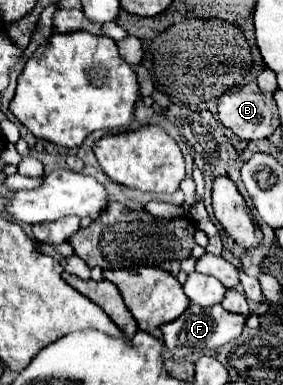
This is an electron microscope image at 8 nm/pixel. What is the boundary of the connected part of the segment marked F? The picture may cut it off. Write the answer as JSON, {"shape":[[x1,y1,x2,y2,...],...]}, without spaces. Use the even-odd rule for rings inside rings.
{"shape":[[191,304,187,308,187,312,179,316,177,322,161,326,163,342,165,342,165,348,169,350,169,354,175,360,179,360,179,358,185,358,199,350,215,350,215,348,227,344,229,340,239,338,243,332,245,320,247,320,247,316,237,316,237,314,225,312,223,306,219,306,219,304,213,308,197,308,197,304]]}

